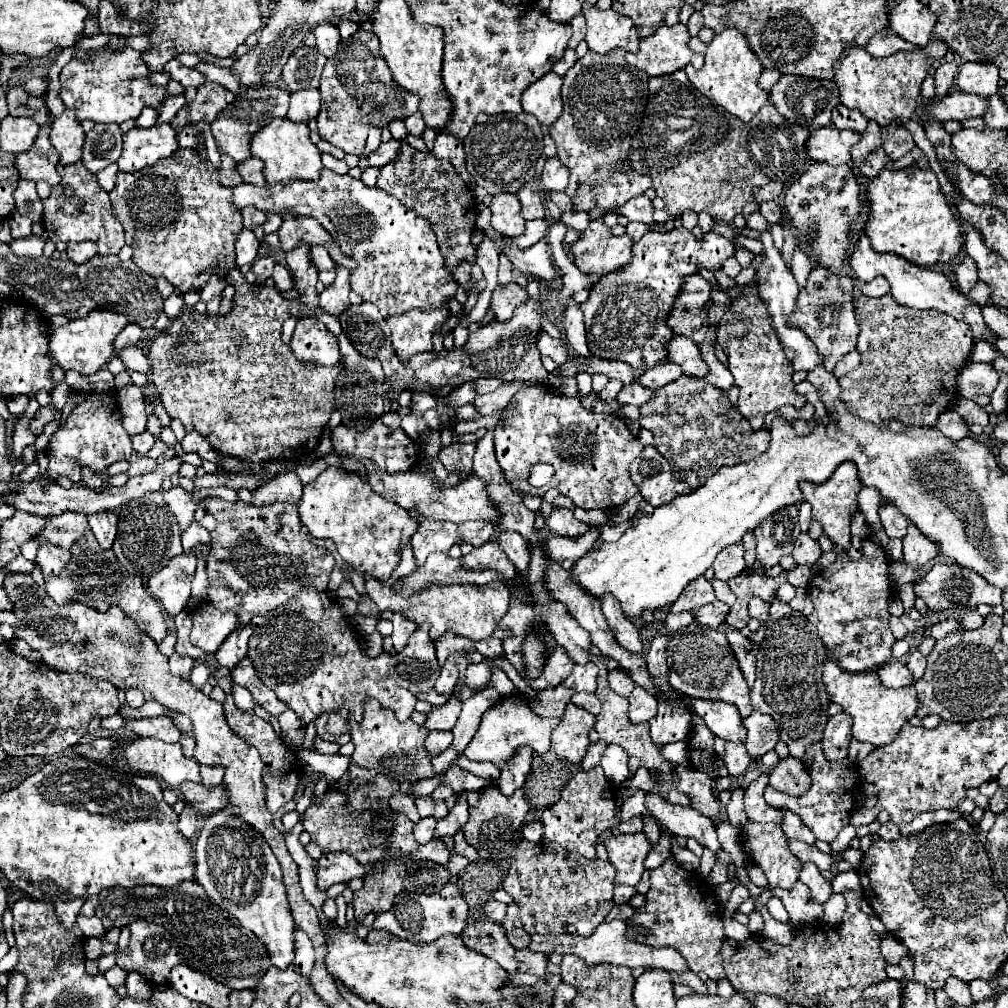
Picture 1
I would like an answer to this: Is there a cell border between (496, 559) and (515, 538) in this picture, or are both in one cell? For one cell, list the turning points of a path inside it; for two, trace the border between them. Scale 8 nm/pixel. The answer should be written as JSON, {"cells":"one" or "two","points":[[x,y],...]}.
{"cells":"two","points":[[496,536],[501,547],[505,550],[509,561],[516,567],[519,576]]}

